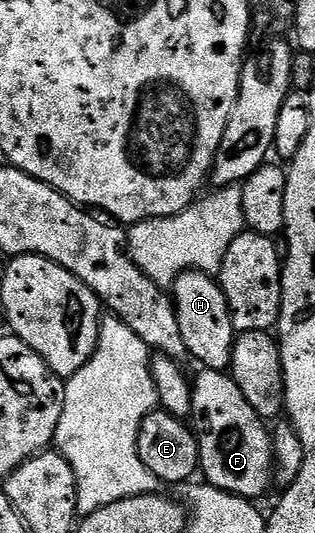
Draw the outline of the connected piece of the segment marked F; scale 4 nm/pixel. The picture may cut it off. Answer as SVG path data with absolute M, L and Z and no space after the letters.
M203 368L202 374L192 381L192 425L198 438L198 459L200 473L205 484L216 487L225 493L247 499L259 499L269 491L275 480L274 443L267 422L256 411L252 411L252 403L244 399L240 387L236 387L229 372L220 369Z

